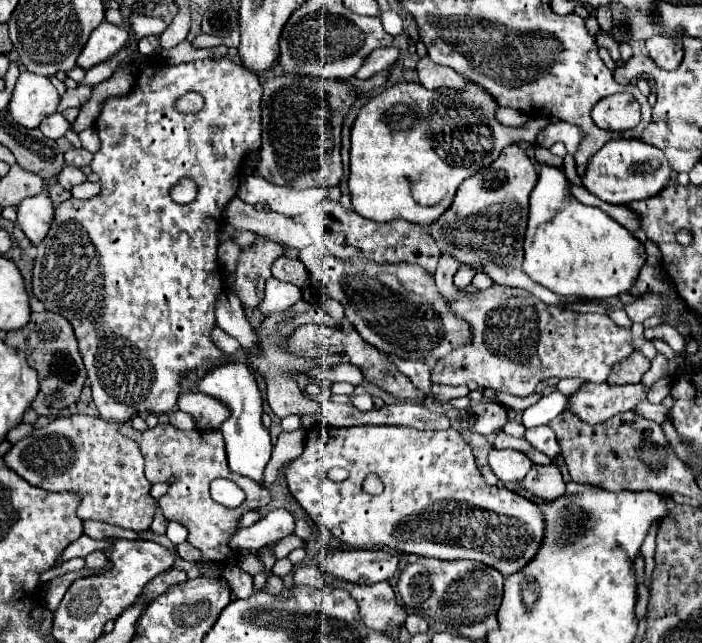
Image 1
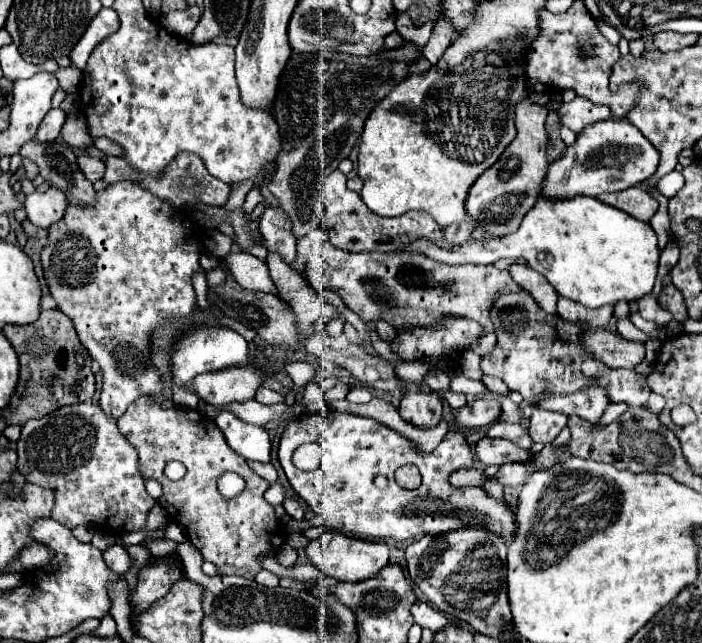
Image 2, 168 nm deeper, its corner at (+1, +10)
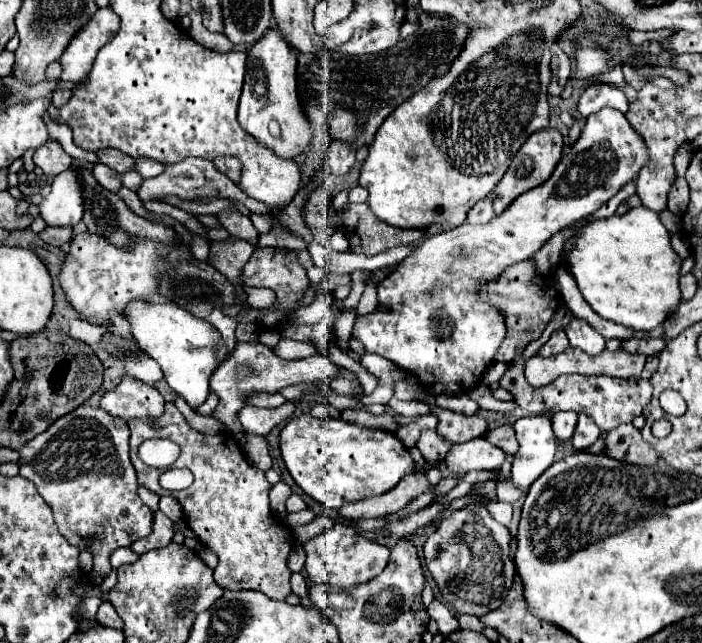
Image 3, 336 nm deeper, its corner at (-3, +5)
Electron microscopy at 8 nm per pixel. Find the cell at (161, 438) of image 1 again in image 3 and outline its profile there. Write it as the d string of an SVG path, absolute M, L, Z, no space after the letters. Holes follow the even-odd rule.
M165 403L163 417L151 421L155 425L147 419L129 421L131 461L135 465L139 483L157 495L173 495L181 503L187 525L219 555L219 565L215 569L215 583L219 587L229 591L255 589L275 601L285 601L285 597L291 593L291 569L287 567L287 557L293 547L293 537L291 531L283 527L269 509L271 485L267 483L265 473L247 461L243 449L231 435L203 435L195 431L173 403ZM147 439L171 439L181 447L181 455L173 467L187 467L195 475L189 489L167 491L159 487L159 475L163 469L141 463L137 455L141 441Z

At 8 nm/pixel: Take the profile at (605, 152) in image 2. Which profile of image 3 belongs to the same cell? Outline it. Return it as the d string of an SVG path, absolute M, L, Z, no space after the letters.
M603 107L601 111L589 115L585 119L581 137L567 149L565 157L547 183L519 195L501 215L495 215L485 225L465 223L421 241L413 253L405 257L397 269L377 285L381 307L375 313L357 317L353 325L355 339L363 343L367 353L377 353L395 363L399 369L413 371L419 379L419 385L435 395L469 393L471 387L479 383L483 371L493 361L501 341L505 339L503 313L499 307L479 297L481 287L497 281L507 267L533 257L555 233L595 213L621 189L621 185L639 173L643 163L647 163L647 149L643 147L643 139L631 131L631 123L621 111Z

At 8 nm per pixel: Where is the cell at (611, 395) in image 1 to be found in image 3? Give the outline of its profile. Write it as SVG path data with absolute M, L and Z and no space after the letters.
M579 415L579 423L577 423L577 431L573 433L571 445L575 451L583 451L589 449L597 439L601 437L599 427L595 427L595 423L591 423L591 419L587 419L585 415Z

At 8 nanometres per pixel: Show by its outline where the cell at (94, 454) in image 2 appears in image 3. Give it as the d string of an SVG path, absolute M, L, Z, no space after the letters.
M91 405L77 407L75 411L71 411L71 413L63 415L63 417L59 417L47 431L43 431L43 433L39 433L35 439L31 439L31 443L23 445L21 451L19 451L19 461L17 461L17 463L19 463L19 475L25 477L25 479L29 479L31 483L35 483L39 495L41 495L41 497L45 499L45 503L51 507L55 525L57 525L57 529L59 529L59 533L65 537L65 541L67 541L69 545L77 547L79 551L87 549L87 551L93 553L93 571L97 571L97 573L101 573L101 575L109 575L109 571L111 571L111 567L109 567L109 555L111 555L115 549L119 549L119 547L129 547L133 541L143 539L143 537L147 537L147 535L151 533L151 527L153 527L153 511L151 511L151 509L139 499L139 495L137 495L137 485L139 485L139 483L137 483L135 467L133 467L131 459L129 459L129 427L127 427L127 421L109 415L109 413L105 413L103 409L99 409L99 407L91 407Z

